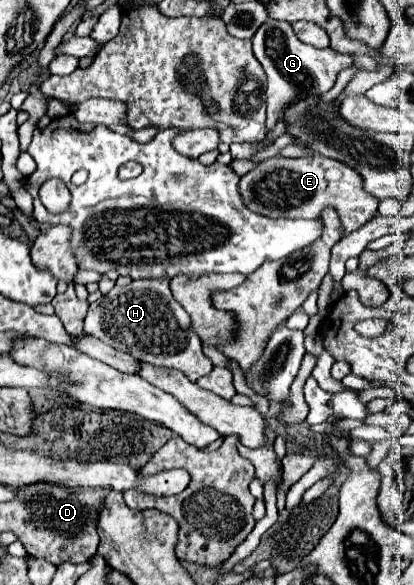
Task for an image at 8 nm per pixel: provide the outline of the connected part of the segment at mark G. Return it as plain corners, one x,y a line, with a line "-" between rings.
268,18
260,30
256,30
254,38
254,56
256,60
262,64
266,78
268,78
268,120
266,126
268,130
272,130
278,122
278,118
282,116
282,110
296,102
302,100
306,96
320,96
324,92
328,92
340,70
352,66
352,58
346,54
338,54
332,48
314,48
314,46
306,46
304,42
298,40
298,36
292,30
292,24
288,22
280,22
280,20
272,20

